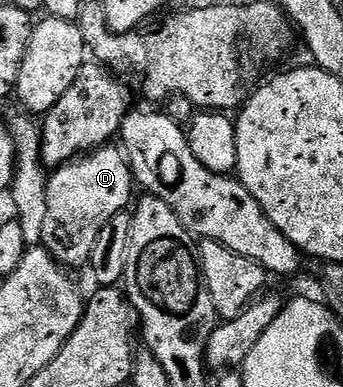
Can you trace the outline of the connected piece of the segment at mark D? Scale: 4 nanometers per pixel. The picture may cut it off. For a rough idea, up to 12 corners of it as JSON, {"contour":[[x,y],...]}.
{"contour":[[109,145],[49,176],[40,243],[66,269],[91,260],[133,202]]}

